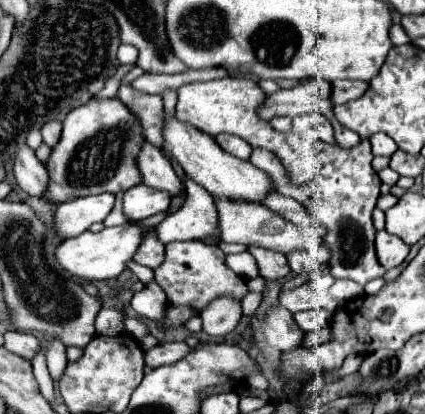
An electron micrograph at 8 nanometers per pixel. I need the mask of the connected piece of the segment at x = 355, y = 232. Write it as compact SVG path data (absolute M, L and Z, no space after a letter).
M363 138L363 142L355 148L337 152L333 158L335 166L329 164L325 170L321 170L319 176L309 186L291 184L283 164L267 150L253 150L249 160L273 178L279 194L295 198L297 202L307 206L307 210L315 216L319 226L327 228L325 244L333 252L333 258L329 262L333 278L353 280L361 286L365 286L369 280L383 278L385 270L383 270L383 266L379 266L379 262L375 258L375 246L373 246L375 228L373 228L373 220L371 220L373 208L379 198L381 180L379 180L377 172L371 168L373 154L371 154L371 144L367 138Z

